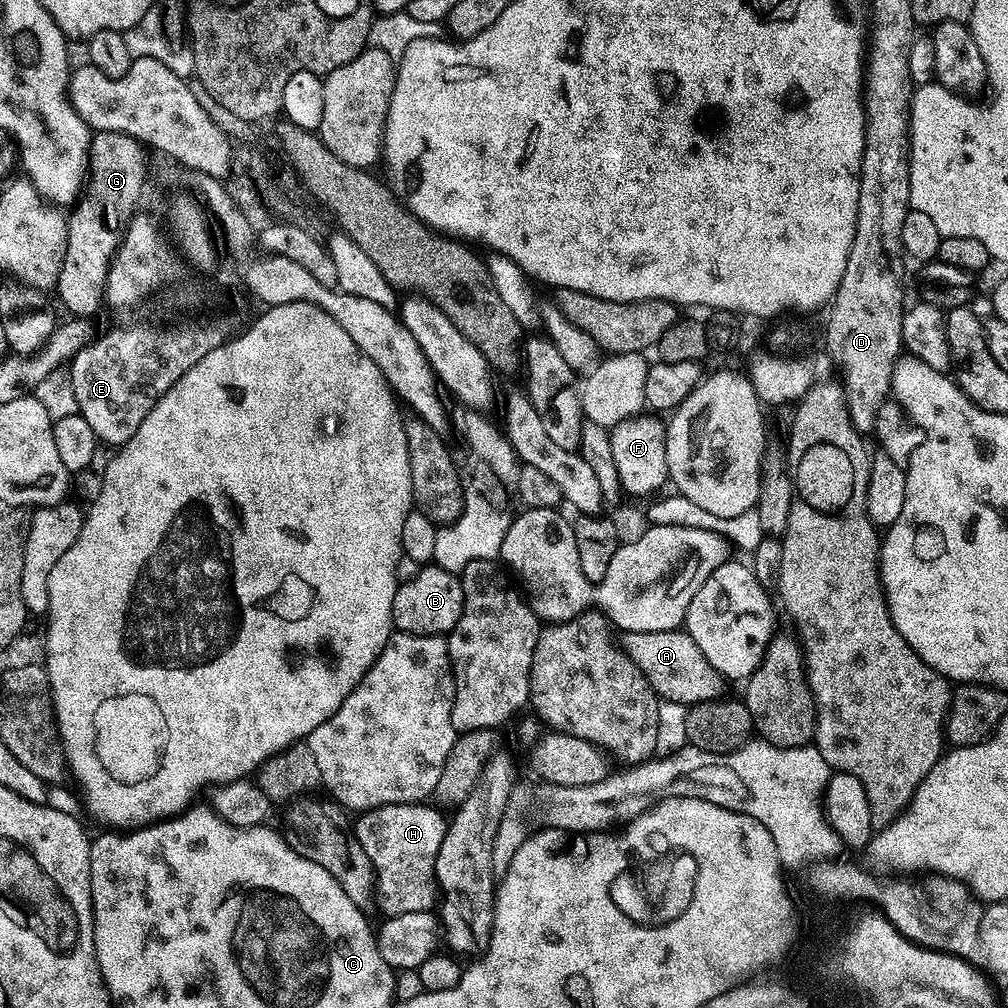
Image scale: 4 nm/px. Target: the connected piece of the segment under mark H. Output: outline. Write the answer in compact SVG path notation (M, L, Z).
M421 802L419 804L387 804L386 806L372 808L368 812L361 813L357 818L356 828L354 827L354 835L359 840L359 845L362 846L363 852L368 858L370 858L375 874L382 874L382 891L384 892L384 904L386 908L382 912L383 915L387 917L400 915L406 912L418 912L418 911L431 911L435 906L433 905L435 900L437 903L439 895L439 884L436 881L436 864L437 864L437 854L438 850L441 849L442 840L444 840L445 832L447 830L448 820L447 817L443 816L444 813L441 809L438 809L435 805L426 802Z

